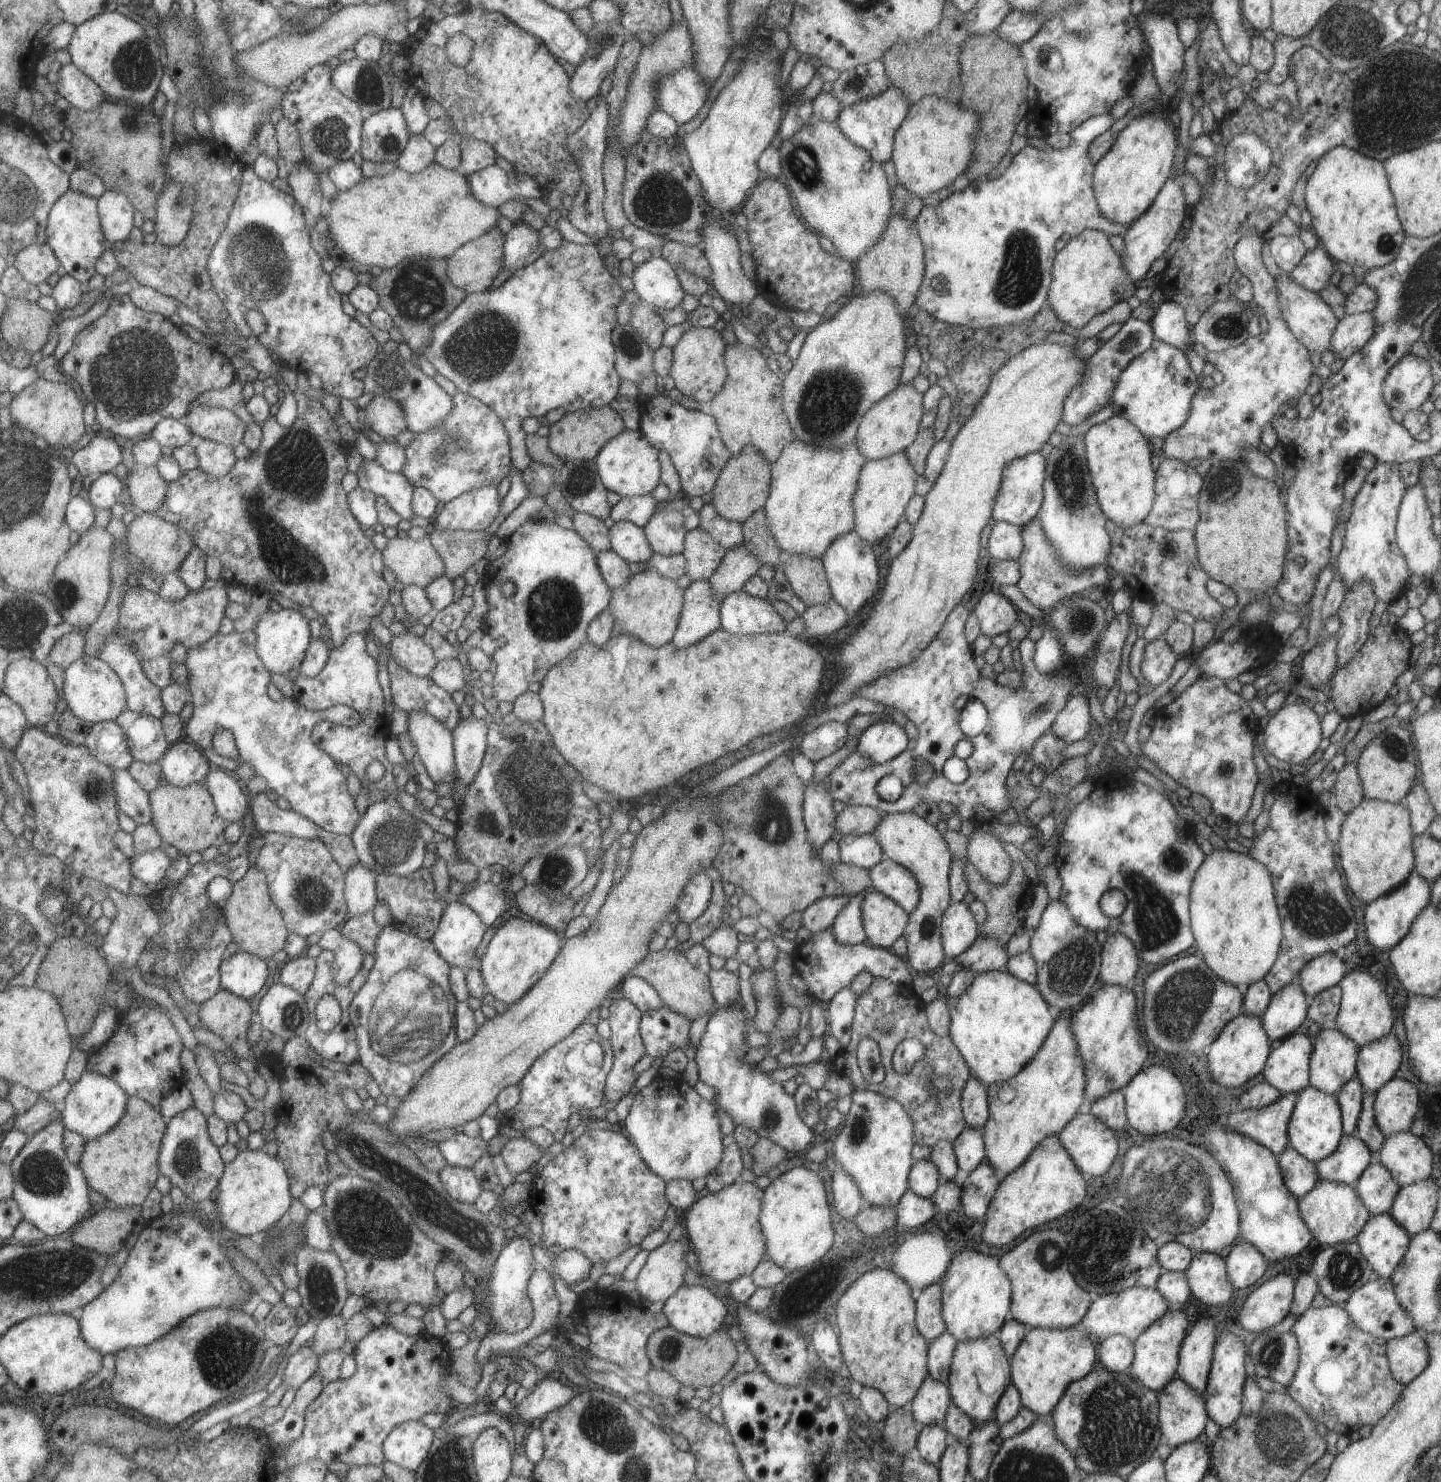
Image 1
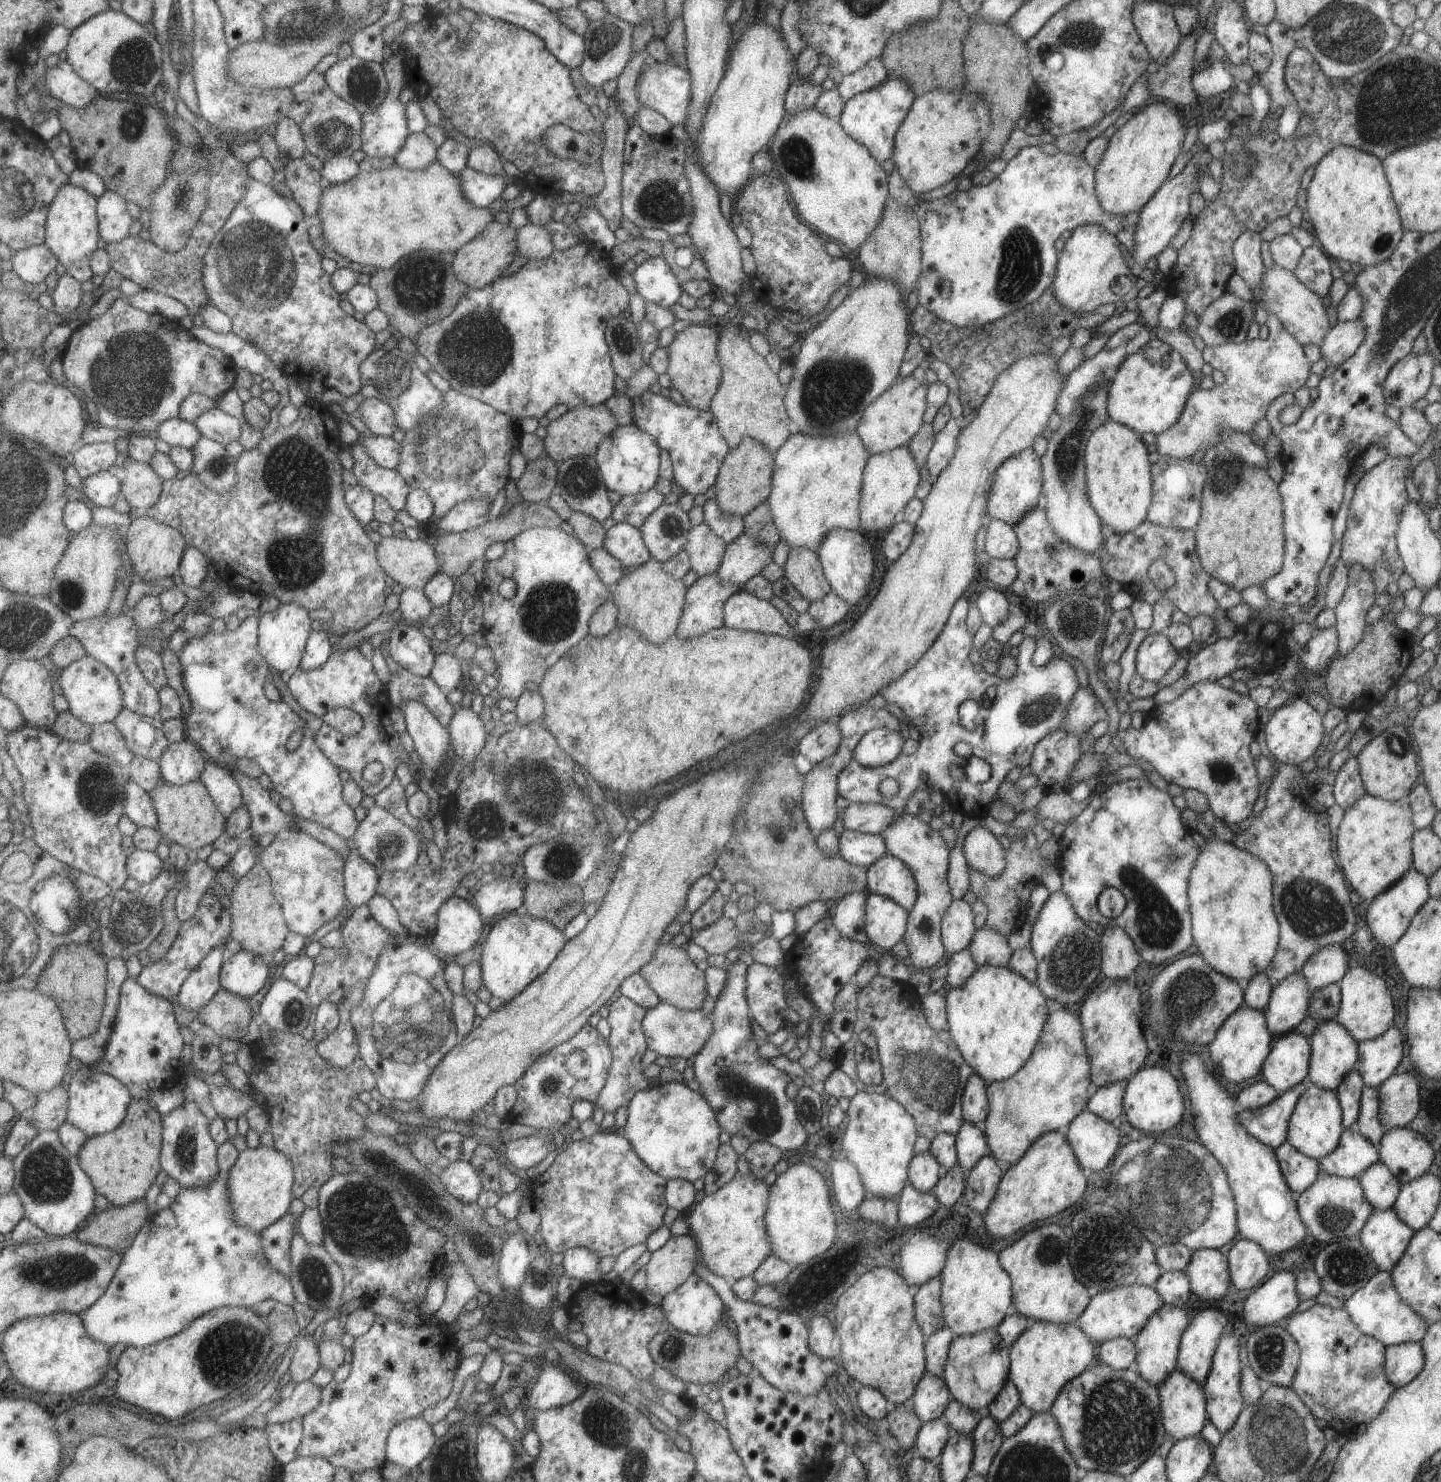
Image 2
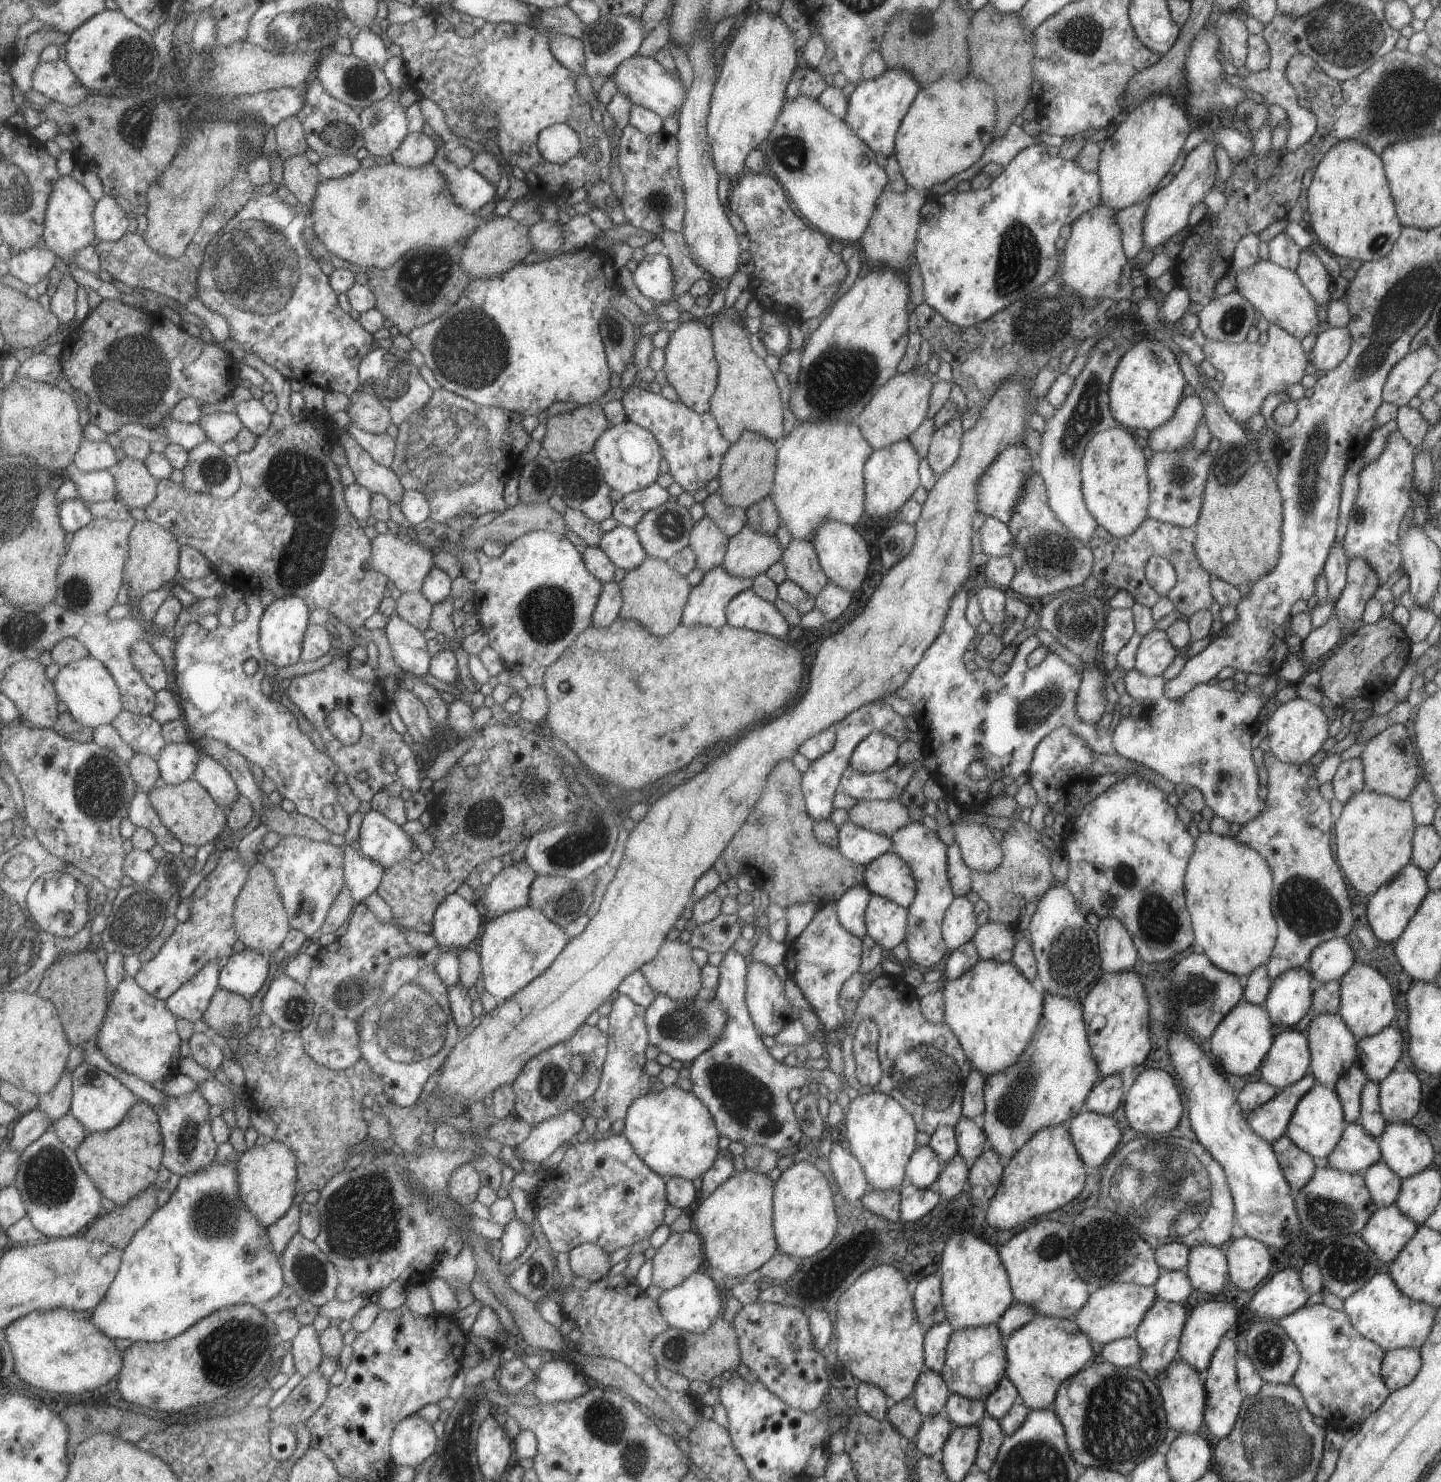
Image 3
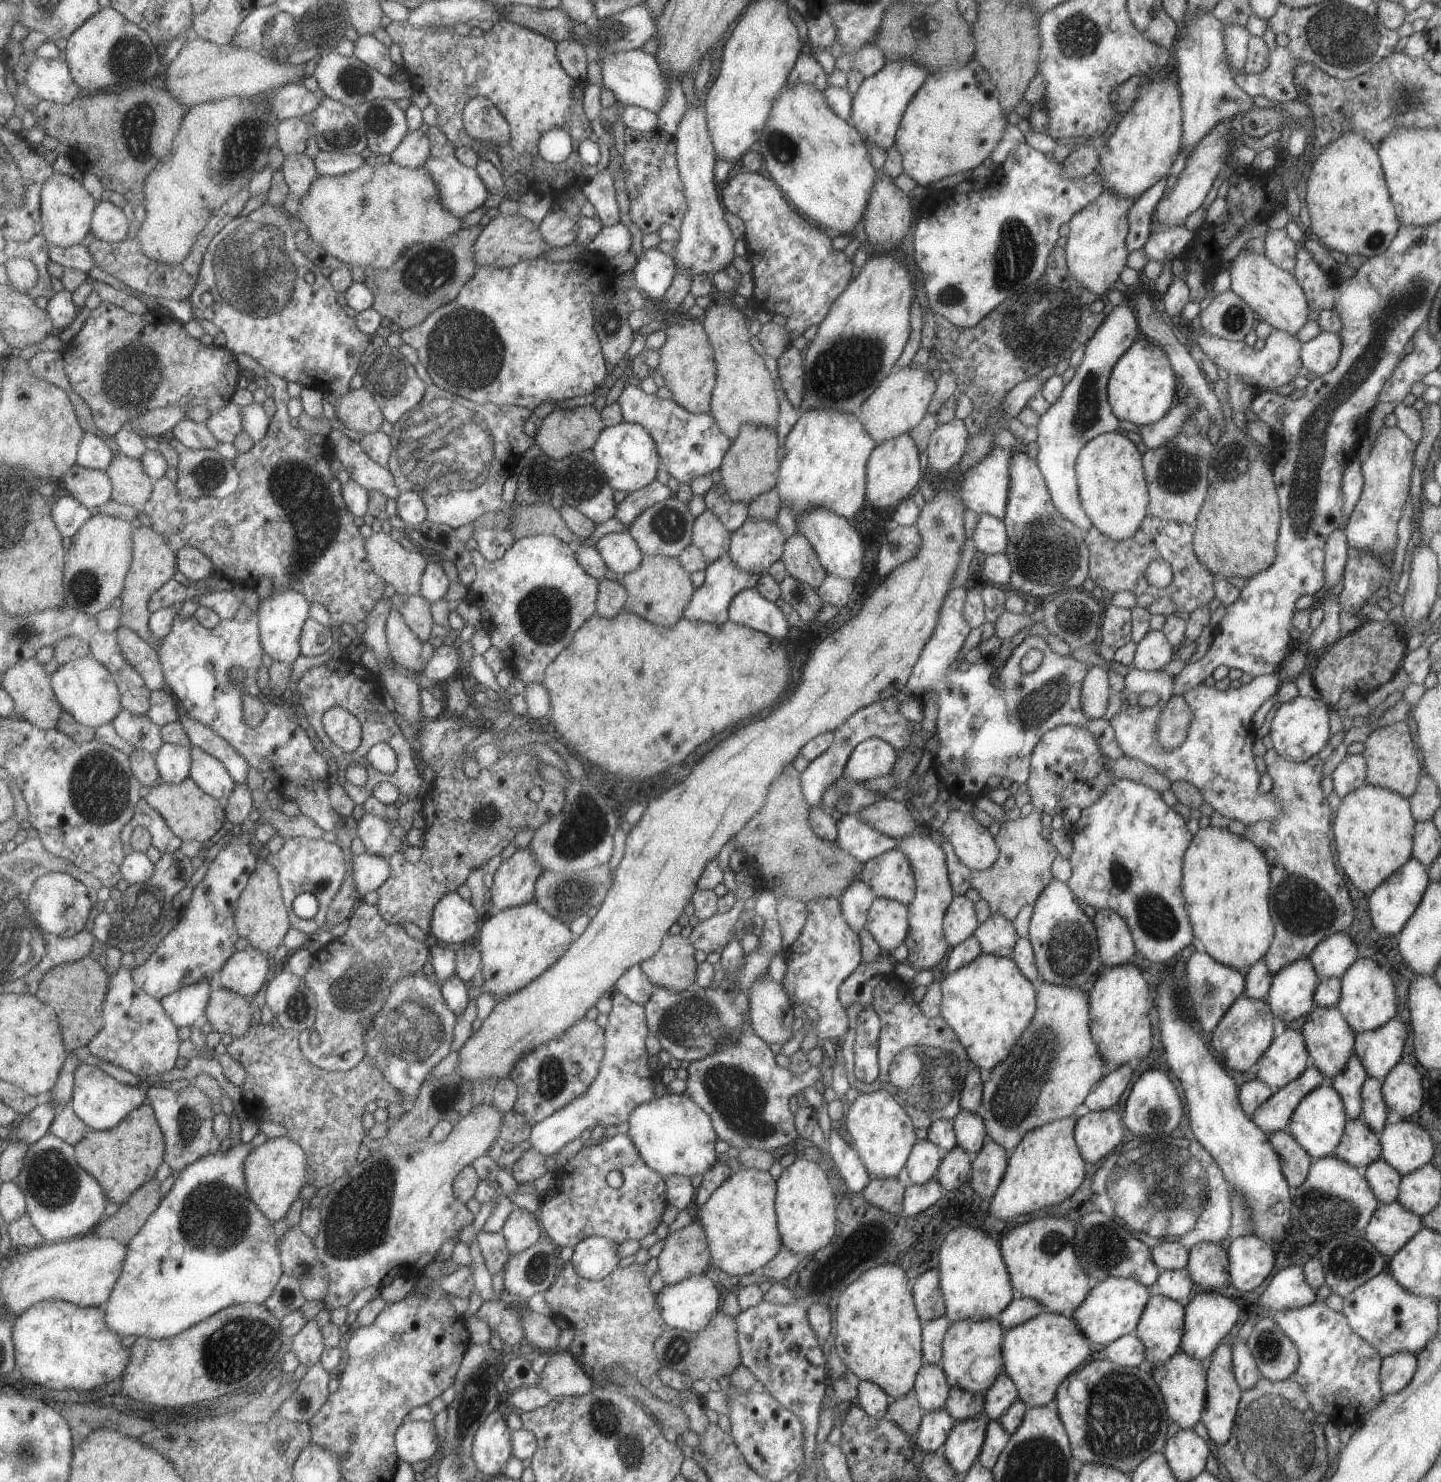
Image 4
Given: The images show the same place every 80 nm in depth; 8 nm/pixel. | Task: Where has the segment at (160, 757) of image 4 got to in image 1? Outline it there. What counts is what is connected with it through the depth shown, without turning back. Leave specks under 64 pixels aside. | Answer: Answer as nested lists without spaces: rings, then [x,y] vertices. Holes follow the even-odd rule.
[[[183,740],[172,744],[160,764],[164,782],[181,788],[205,783],[214,768],[200,747]]]

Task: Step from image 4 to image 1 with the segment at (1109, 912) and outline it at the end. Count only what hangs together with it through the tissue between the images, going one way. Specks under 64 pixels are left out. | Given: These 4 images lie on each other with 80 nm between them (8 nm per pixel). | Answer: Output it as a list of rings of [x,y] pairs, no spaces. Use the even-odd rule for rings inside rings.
[[[1108,934],[1100,953],[1098,979],[1107,986],[1129,987],[1127,982],[1137,970],[1137,952],[1123,934]]]

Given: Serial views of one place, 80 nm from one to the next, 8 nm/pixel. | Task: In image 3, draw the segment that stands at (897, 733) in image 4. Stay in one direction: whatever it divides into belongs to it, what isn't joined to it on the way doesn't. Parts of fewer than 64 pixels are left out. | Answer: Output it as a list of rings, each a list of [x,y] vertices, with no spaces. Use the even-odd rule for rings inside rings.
[[[883,699],[864,704],[857,710],[846,714],[845,718],[833,724],[833,729],[835,735],[834,745],[825,754],[812,760],[805,772],[800,773],[806,813],[812,818],[813,822],[819,819],[829,819],[832,798],[835,789],[838,787],[841,773],[848,765],[853,749],[862,738],[871,733],[881,733],[890,736],[898,745],[908,740],[903,717],[893,711],[892,706],[886,704]]]

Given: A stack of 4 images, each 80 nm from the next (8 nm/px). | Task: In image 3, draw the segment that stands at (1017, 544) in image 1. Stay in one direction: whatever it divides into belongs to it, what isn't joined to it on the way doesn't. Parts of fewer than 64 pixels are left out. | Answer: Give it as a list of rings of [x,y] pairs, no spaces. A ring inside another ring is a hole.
[[[985,517],[979,531],[981,550],[988,557],[1004,557],[1013,550],[1014,540],[1006,523]]]

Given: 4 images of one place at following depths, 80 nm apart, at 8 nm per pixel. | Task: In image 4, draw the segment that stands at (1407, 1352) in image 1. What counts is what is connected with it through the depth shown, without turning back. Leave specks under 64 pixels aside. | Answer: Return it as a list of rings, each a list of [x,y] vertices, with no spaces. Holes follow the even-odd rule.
[[[1398,1352],[1383,1357],[1378,1372],[1383,1396],[1405,1388],[1416,1369],[1416,1356],[1413,1353]]]

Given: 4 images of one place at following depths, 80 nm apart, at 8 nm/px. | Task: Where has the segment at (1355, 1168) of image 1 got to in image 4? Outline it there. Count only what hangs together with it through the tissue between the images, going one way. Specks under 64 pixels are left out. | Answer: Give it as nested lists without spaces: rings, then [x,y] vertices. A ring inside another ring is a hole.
[[[1360,1118],[1348,1119],[1339,1144],[1334,1150],[1335,1156],[1352,1164],[1362,1171],[1369,1163],[1377,1160],[1381,1154],[1378,1135]]]

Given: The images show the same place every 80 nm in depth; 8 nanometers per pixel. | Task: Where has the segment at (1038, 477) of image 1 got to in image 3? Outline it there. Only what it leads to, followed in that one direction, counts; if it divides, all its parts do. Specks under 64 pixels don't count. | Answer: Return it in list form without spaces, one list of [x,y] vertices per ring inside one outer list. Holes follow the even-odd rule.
[[[1009,445],[997,454],[990,462],[984,473],[977,477],[976,484],[976,510],[985,517],[995,517],[998,521],[1006,523],[1012,513],[1013,505],[1022,493],[1025,477],[1034,469],[1036,462],[1029,459],[1027,452],[1019,446]]]

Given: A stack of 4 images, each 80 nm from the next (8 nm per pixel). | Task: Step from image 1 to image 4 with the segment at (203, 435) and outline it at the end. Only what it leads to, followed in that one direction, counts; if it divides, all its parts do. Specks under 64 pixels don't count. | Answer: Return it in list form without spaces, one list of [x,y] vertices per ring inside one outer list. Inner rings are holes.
[[[231,402],[225,408],[210,414],[209,419],[205,421],[216,434],[220,443],[234,443],[244,431],[241,407],[239,404]]]

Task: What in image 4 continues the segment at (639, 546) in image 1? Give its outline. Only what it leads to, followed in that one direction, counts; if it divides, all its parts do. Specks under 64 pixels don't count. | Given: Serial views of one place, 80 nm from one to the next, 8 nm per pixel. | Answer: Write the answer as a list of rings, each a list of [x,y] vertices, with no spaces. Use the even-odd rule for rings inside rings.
[[[627,530],[603,535],[593,547],[597,549],[605,566],[618,576],[635,570],[643,556]]]

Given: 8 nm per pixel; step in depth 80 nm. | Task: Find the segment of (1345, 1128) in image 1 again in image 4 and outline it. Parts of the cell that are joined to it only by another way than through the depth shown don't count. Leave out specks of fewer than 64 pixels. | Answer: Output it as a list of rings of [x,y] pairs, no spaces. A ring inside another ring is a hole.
[[[1354,1052],[1349,1055],[1345,1064],[1340,1071],[1337,1071],[1337,1074],[1328,1080],[1328,1083],[1341,1097],[1347,1118],[1357,1119],[1362,1114],[1360,1088],[1368,1074]]]

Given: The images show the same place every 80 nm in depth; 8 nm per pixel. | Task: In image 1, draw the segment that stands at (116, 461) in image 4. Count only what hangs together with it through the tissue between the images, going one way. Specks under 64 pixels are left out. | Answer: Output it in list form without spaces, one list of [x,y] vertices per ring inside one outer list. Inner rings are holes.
[[[139,463],[128,472],[128,492],[137,512],[156,513],[169,496],[169,482],[156,466]]]

